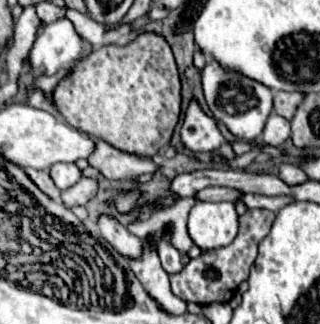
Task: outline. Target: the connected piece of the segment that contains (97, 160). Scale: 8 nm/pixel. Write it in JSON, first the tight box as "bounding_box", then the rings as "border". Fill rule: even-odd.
{"bounding_box":[88,140,158,180],"border":[[[96,140],[96,150],[88,158],[90,166],[98,168],[110,180],[130,180],[138,178],[146,172],[156,172],[158,164],[152,158],[128,154],[124,150],[114,148],[104,140]]]}

